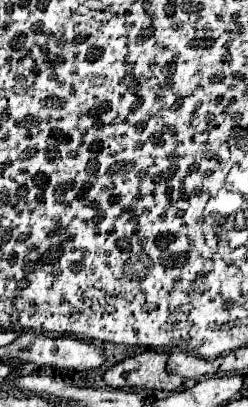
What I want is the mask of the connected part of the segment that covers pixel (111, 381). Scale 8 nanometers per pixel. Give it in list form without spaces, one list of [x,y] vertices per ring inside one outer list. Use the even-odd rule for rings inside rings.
[[[147,351],[135,357],[127,357],[121,363],[109,367],[103,375],[103,381],[113,389],[163,389],[175,391],[183,385],[185,379],[169,375],[165,371],[167,353]]]

